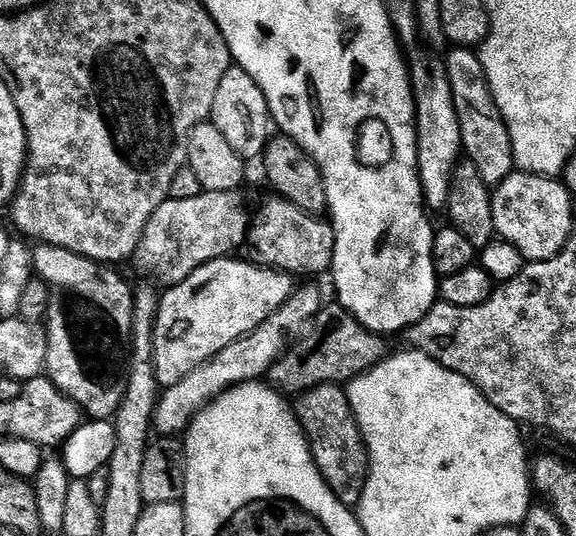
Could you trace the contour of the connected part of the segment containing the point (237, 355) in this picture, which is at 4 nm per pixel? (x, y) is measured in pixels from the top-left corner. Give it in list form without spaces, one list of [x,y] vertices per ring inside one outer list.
[[[318,284],[306,288],[299,287],[290,299],[283,304],[267,321],[258,325],[253,332],[241,337],[240,340],[221,350],[216,357],[211,358],[200,368],[190,374],[179,377],[167,391],[159,397],[155,410],[155,429],[164,436],[177,435],[176,432],[185,431],[195,415],[219,395],[231,387],[242,382],[257,381],[261,379],[278,361],[287,348],[293,336],[302,335],[308,328],[312,319],[315,319],[329,305],[331,301],[329,290]]]

